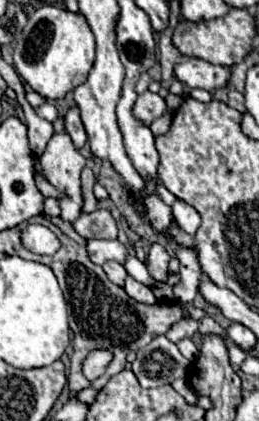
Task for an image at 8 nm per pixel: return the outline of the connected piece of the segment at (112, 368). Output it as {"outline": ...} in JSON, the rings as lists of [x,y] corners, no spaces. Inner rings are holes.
{"outline":[[[41,215],[29,219],[29,223],[47,225],[61,241],[61,249],[55,255],[51,255],[51,257],[29,255],[29,259],[35,259],[35,261],[39,259],[41,263],[49,265],[55,271],[55,275],[61,283],[63,295],[67,299],[67,305],[69,305],[69,327],[73,331],[73,355],[71,355],[71,371],[69,371],[71,393],[79,393],[85,387],[93,387],[93,389],[101,391],[113,375],[123,371],[123,367],[127,363],[129,349],[139,351],[141,347],[151,343],[157,335],[165,335],[179,319],[183,319],[183,307],[181,307],[181,303],[173,303],[173,301],[165,301],[165,303],[161,301],[161,303],[145,305],[145,303],[131,299],[123,287],[111,283],[107,279],[105,271],[89,259],[87,249],[81,247],[79,243],[75,243],[73,239],[69,239],[67,235],[63,235],[59,227],[45,221]],[[95,349],[107,349],[115,357],[107,365],[107,371],[97,381],[89,383],[85,379],[81,367],[83,367],[85,355],[89,355]]]}

